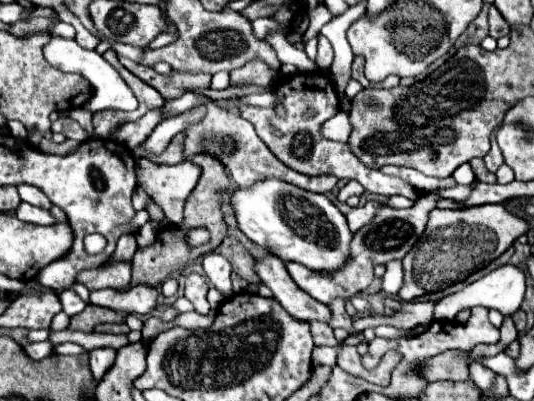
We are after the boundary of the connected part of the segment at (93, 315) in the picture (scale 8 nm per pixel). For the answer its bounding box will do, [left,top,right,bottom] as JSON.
[69,304,126,332]

